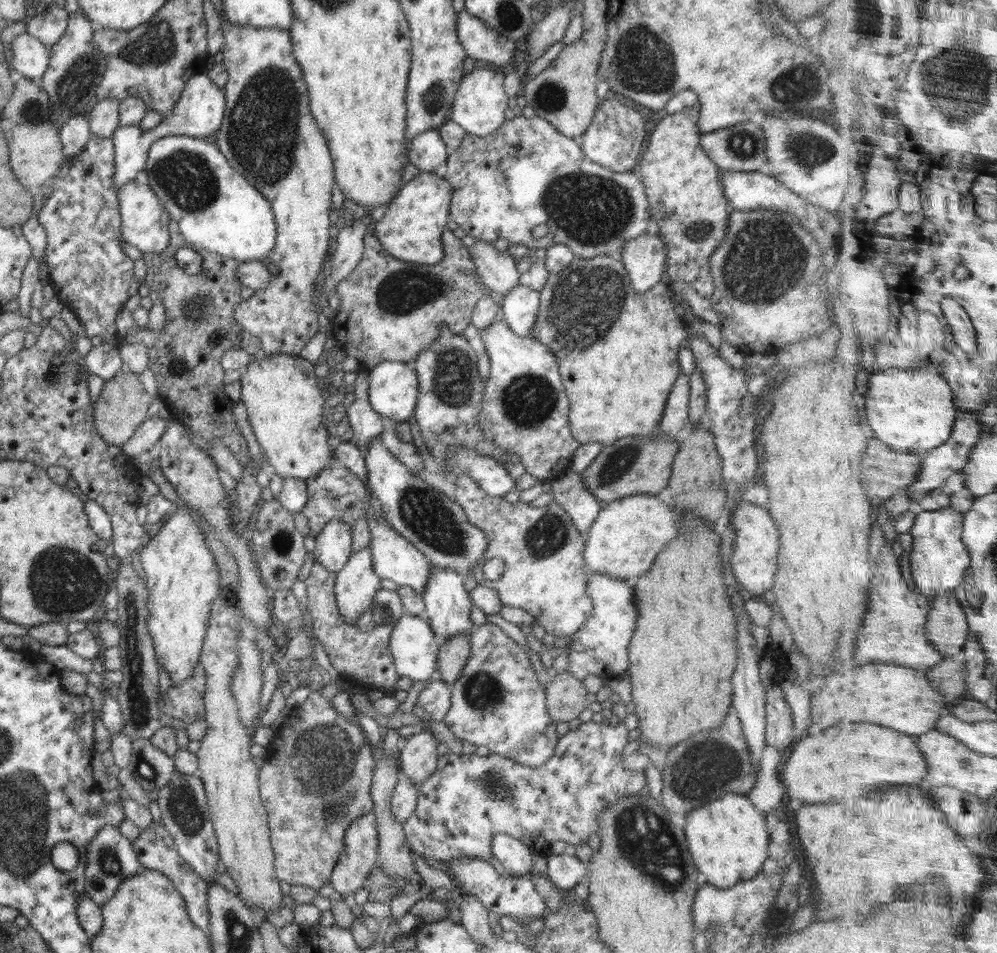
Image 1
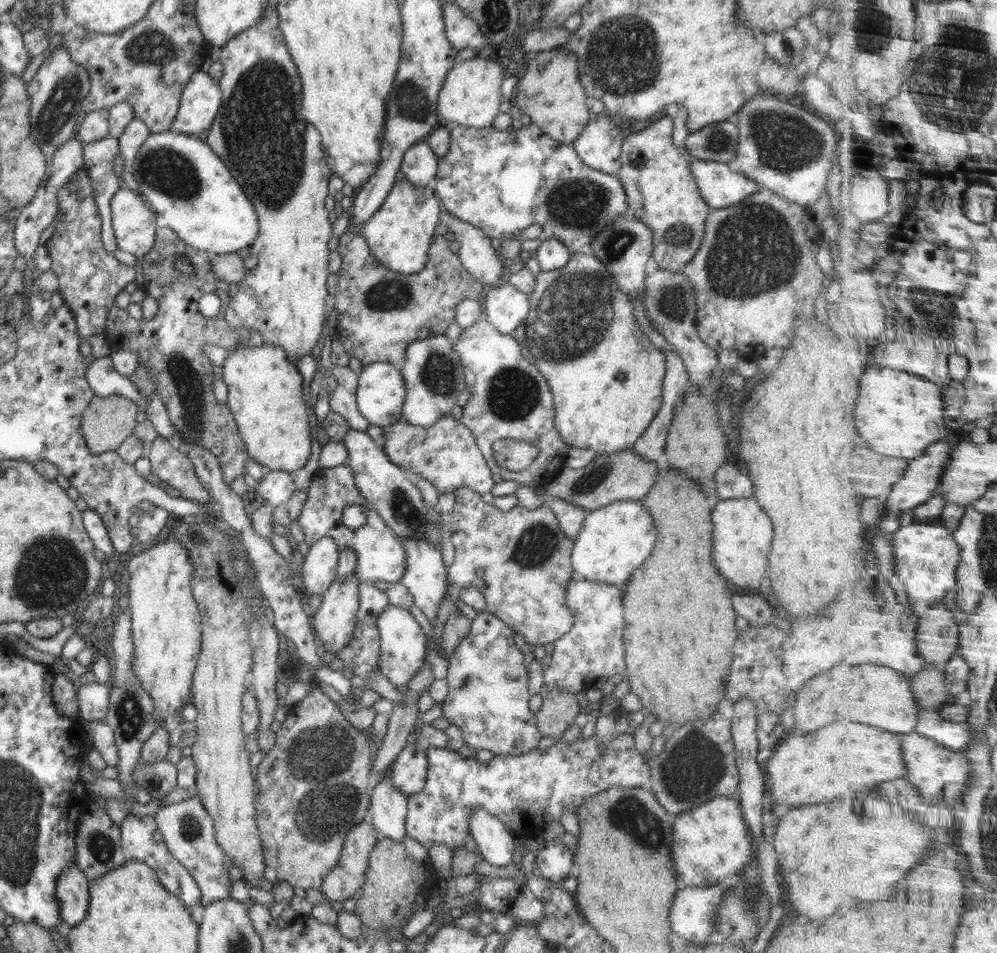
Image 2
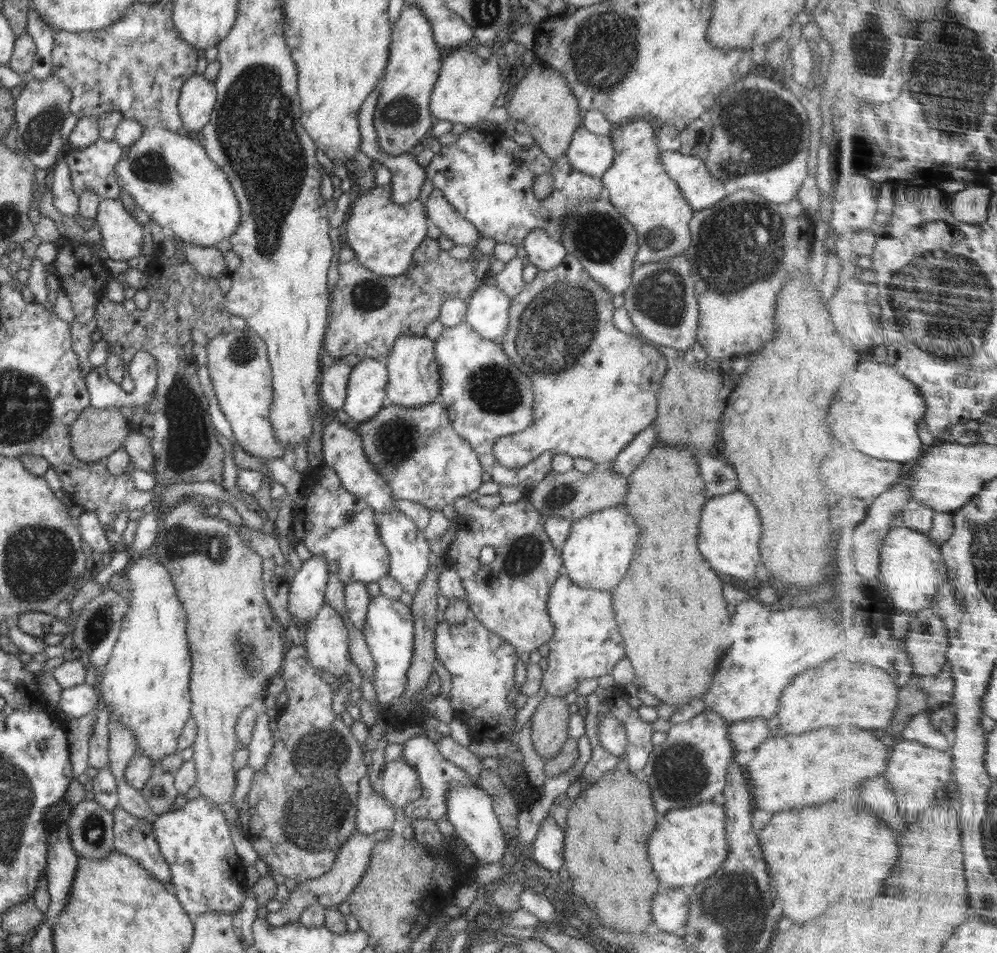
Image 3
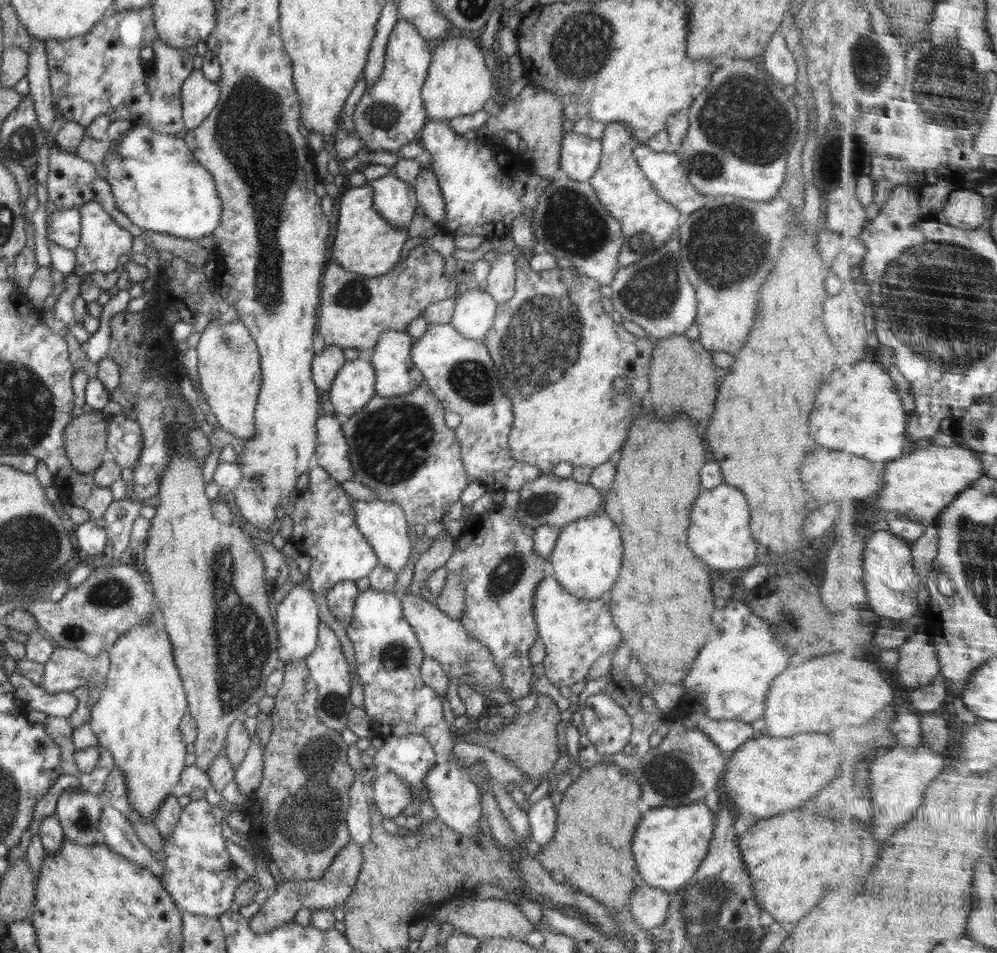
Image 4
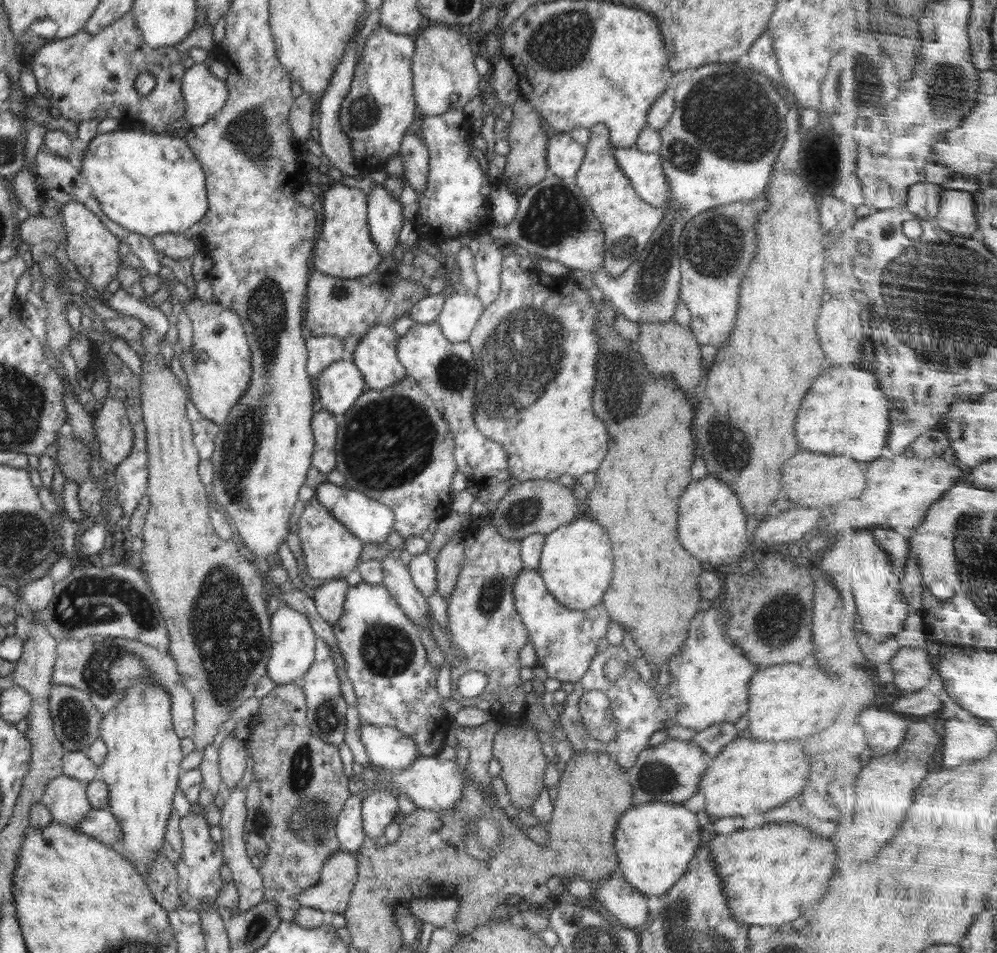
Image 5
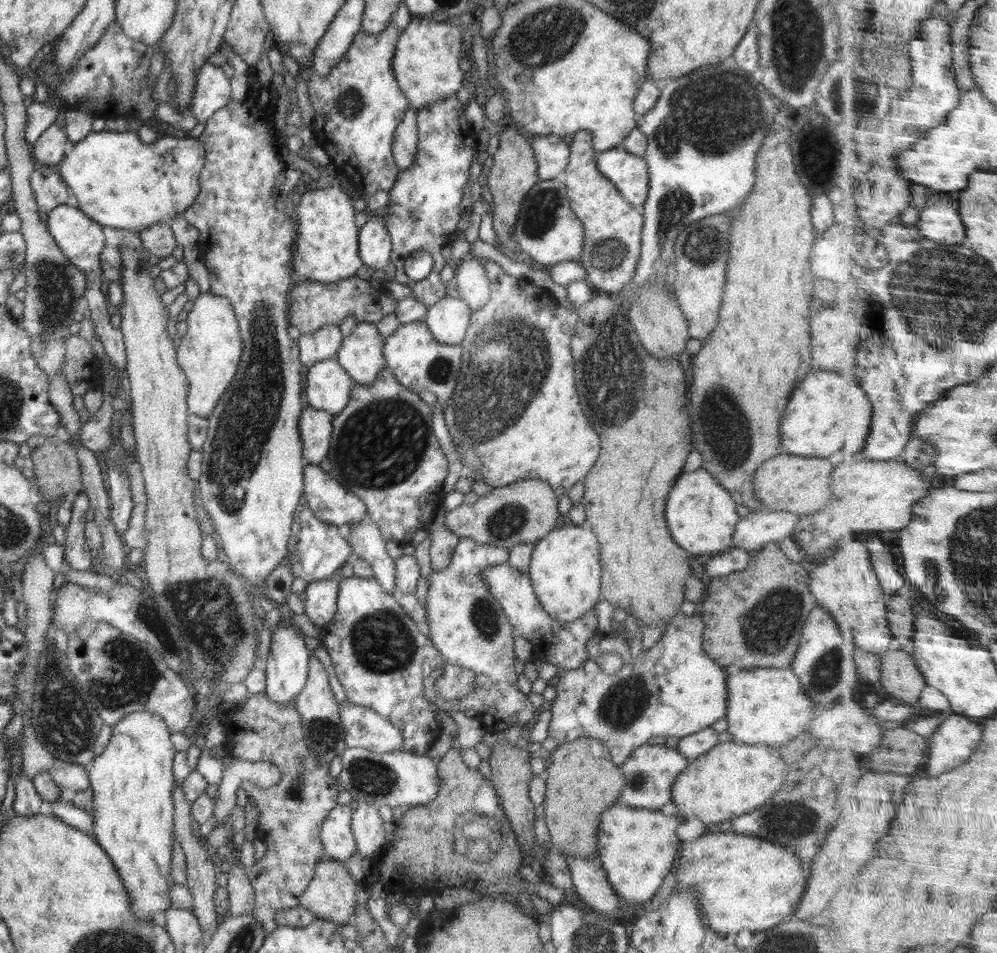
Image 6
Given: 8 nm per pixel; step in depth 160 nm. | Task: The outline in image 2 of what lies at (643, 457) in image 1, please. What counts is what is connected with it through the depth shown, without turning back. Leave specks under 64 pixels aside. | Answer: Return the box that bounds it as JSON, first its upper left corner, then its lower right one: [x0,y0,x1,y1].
[545,449,664,511]

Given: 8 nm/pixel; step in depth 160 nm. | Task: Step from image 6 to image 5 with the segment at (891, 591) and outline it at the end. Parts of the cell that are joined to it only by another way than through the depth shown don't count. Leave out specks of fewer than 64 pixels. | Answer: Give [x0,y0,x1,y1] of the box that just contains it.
[873,528,911,577]

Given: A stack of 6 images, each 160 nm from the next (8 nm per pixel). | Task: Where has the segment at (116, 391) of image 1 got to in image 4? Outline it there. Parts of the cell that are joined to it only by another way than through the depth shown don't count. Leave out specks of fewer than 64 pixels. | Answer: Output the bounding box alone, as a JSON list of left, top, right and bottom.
[65,413,109,474]

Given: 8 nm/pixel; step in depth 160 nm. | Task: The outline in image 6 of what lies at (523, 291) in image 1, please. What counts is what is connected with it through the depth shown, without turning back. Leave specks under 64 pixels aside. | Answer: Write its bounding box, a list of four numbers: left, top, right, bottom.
[423,296,472,346]

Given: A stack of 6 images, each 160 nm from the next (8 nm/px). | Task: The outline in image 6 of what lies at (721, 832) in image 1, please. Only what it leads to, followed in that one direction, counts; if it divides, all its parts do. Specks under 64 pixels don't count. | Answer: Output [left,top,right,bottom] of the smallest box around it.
[597,804,682,905]

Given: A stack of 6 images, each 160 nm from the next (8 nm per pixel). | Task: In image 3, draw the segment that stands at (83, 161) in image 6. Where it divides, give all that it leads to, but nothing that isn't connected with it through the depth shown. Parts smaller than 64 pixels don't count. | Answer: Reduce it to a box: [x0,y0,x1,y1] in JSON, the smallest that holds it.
[115,127,242,247]

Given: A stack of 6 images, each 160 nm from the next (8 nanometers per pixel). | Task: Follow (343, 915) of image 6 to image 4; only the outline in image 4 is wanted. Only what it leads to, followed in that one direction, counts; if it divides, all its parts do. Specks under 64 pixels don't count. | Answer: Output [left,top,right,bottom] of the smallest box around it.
[249,840,364,934]

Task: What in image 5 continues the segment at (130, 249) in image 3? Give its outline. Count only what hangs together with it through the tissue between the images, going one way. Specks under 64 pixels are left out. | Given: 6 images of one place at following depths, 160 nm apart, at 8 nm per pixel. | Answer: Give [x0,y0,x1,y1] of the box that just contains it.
[61,202,121,299]

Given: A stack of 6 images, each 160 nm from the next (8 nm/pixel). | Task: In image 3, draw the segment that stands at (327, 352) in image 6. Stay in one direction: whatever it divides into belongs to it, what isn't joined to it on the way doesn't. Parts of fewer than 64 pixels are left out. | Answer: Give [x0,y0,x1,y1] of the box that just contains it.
[319,360,352,414]

